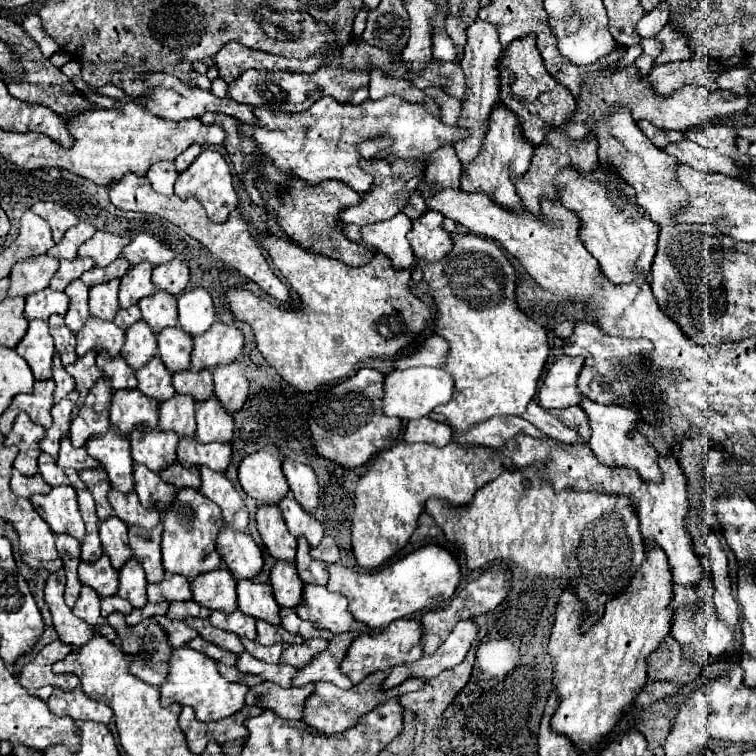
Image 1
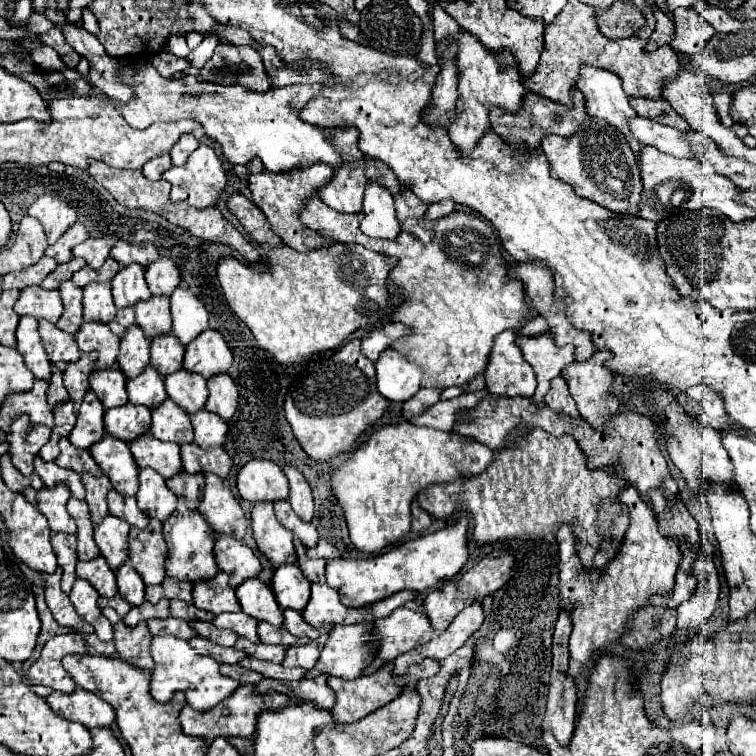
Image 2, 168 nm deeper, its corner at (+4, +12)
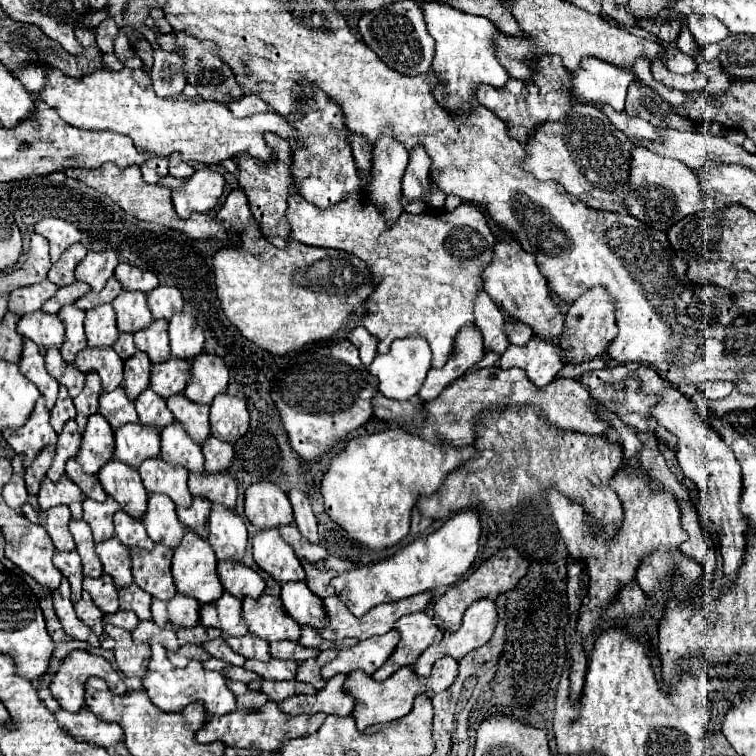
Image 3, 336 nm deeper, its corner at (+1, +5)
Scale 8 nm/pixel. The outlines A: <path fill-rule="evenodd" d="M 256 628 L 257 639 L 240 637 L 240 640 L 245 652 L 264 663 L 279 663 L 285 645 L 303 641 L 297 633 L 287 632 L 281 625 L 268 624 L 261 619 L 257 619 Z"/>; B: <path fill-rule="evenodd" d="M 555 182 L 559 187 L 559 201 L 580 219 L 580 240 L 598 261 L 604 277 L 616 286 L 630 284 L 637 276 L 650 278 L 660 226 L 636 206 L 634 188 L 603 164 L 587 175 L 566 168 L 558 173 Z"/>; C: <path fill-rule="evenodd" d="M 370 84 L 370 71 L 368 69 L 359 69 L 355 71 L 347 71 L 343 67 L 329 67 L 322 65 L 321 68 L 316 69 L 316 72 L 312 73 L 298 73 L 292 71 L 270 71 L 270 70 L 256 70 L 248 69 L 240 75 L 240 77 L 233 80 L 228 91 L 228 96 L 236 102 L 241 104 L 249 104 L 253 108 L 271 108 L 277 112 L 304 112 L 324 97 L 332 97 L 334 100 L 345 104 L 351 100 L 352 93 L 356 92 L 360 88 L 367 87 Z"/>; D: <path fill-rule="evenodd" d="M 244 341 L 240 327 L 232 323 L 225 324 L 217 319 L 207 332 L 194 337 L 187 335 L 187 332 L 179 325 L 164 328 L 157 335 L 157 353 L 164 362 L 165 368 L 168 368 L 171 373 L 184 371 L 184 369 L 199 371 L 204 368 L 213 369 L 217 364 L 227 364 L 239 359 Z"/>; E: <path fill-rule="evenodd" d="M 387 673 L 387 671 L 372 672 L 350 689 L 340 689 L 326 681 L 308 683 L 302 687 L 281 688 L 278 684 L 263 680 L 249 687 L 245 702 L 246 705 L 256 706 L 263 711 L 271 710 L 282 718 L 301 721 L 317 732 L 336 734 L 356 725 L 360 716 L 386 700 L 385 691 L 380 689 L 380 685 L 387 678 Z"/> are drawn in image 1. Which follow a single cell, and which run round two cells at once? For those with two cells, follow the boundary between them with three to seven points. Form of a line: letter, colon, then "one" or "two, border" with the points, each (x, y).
A: two, border (257, 638), (262, 644), (281, 642), (284, 645)
B: one
C: one
D: two, border (193, 337), (190, 350), (191, 368)
E: two, border (313, 683), (313, 688), (305, 699), (300, 716), (301, 720)

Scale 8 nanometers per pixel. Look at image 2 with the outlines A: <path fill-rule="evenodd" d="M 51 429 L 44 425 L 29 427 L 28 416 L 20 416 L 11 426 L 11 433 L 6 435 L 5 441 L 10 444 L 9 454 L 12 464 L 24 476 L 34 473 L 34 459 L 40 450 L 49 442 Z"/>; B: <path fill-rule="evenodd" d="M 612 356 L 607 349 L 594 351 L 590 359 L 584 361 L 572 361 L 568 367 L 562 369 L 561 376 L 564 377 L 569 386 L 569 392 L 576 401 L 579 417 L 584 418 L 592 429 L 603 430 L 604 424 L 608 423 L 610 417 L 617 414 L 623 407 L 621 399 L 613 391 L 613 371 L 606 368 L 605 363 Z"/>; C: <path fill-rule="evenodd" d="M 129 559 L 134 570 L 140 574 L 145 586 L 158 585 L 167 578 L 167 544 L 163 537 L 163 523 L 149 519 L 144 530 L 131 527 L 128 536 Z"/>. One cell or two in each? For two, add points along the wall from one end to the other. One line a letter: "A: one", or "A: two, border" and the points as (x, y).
A: one
B: one
C: one

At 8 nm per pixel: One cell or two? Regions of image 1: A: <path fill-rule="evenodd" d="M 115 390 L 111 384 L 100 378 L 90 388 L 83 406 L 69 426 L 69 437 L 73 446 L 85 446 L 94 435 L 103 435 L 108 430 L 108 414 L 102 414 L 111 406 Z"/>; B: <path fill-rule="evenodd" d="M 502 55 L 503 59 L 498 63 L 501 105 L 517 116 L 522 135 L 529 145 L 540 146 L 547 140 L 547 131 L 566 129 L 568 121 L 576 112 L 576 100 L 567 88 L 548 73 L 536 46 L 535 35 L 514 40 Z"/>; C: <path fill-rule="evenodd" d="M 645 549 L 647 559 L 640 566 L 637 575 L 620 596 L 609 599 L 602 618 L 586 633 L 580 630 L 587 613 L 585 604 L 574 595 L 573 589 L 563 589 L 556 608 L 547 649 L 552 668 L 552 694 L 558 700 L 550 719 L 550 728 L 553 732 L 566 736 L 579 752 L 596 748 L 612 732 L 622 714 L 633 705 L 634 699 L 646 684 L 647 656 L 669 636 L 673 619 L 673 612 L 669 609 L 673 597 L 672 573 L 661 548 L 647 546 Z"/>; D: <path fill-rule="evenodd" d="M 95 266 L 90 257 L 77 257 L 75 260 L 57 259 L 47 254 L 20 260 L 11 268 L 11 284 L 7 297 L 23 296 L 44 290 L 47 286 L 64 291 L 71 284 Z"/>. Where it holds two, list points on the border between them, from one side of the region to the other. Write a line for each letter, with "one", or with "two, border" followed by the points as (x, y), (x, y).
A: one
B: one
C: one
D: two, border (59, 259), (58, 267), (49, 280), (49, 285)

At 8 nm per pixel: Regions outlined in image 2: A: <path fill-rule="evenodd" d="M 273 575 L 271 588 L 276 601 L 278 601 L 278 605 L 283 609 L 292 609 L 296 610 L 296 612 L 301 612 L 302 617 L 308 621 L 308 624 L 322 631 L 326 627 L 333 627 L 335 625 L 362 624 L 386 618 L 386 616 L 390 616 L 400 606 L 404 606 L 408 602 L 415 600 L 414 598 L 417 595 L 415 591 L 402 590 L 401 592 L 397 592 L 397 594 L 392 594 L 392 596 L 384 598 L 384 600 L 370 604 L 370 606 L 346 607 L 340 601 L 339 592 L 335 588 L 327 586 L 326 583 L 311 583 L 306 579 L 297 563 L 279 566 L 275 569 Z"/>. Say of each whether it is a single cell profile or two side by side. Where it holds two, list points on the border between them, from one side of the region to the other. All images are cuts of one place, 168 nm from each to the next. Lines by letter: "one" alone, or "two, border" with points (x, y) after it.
A: two, border (311, 583), (309, 600), (302, 612)

